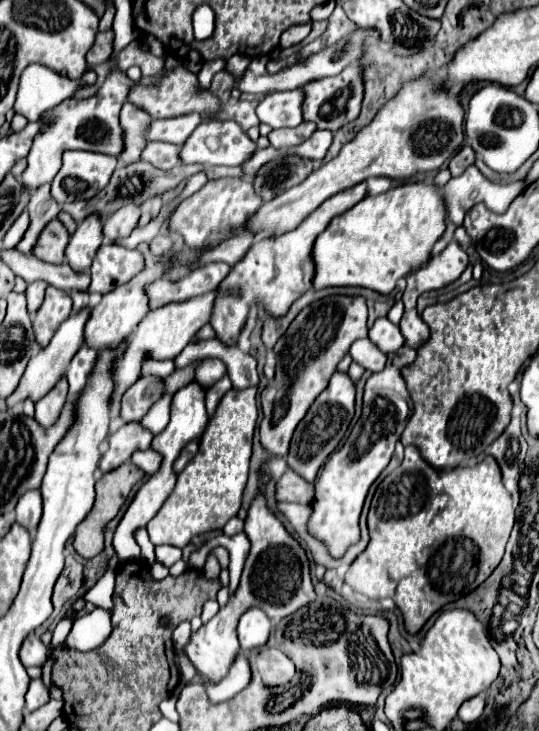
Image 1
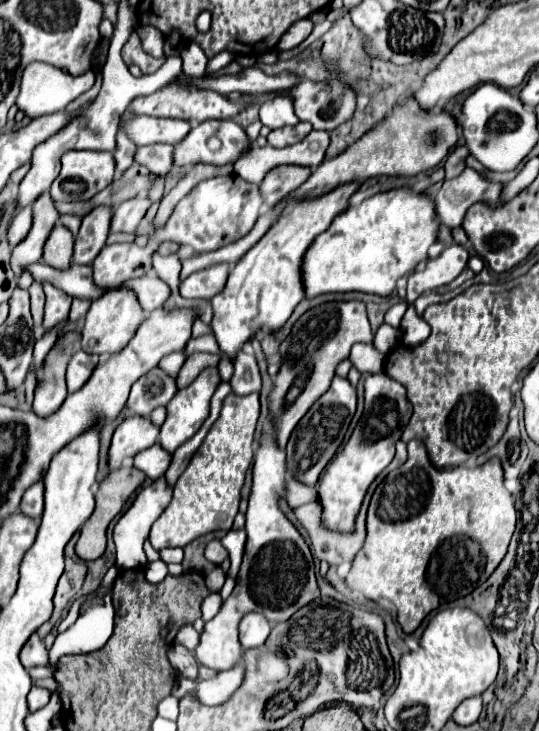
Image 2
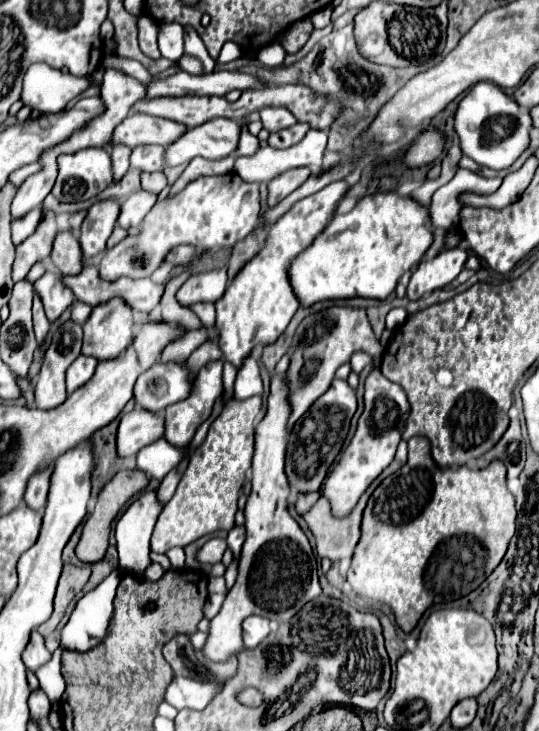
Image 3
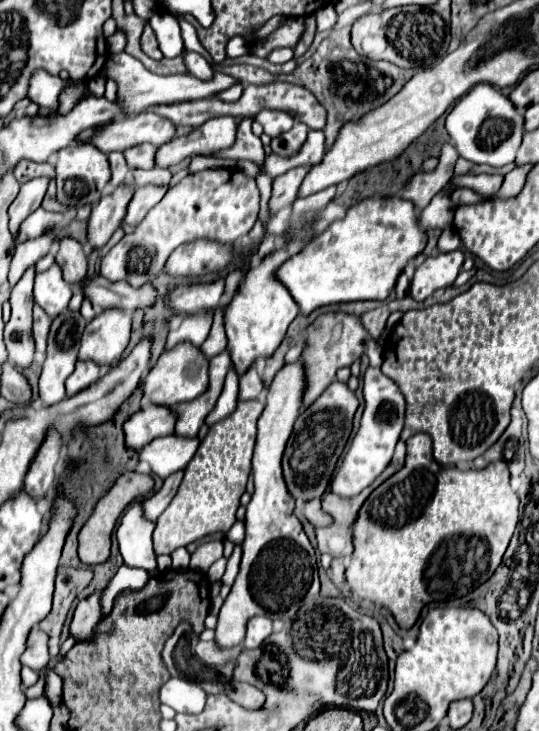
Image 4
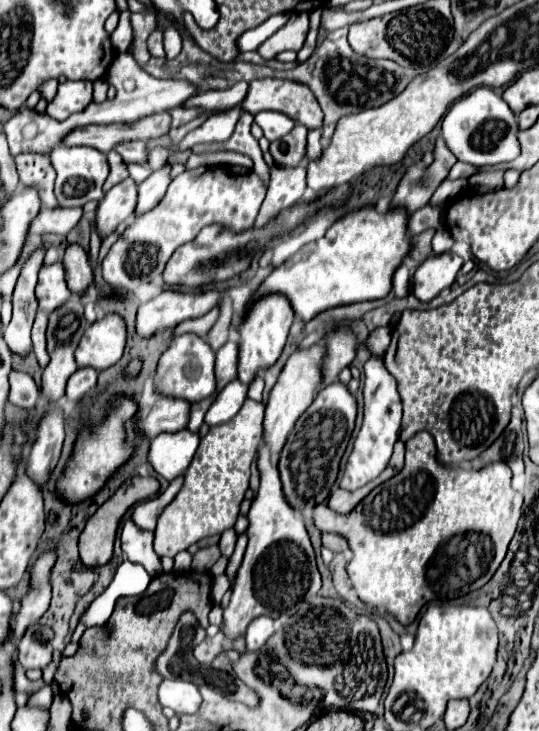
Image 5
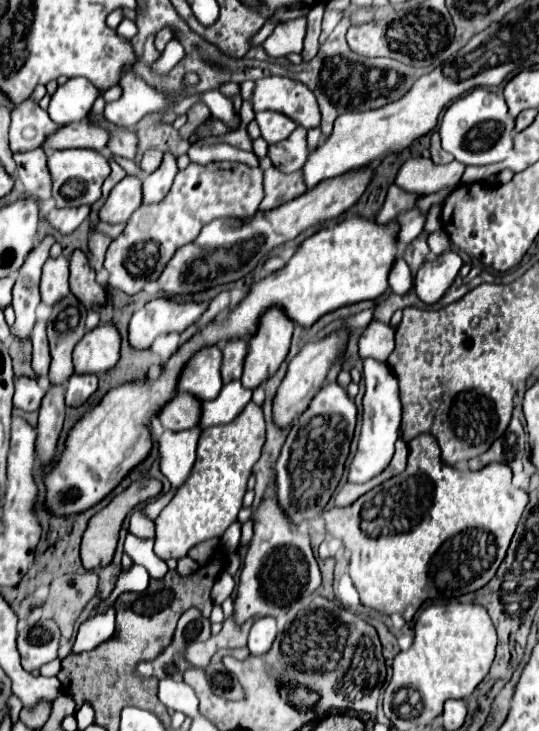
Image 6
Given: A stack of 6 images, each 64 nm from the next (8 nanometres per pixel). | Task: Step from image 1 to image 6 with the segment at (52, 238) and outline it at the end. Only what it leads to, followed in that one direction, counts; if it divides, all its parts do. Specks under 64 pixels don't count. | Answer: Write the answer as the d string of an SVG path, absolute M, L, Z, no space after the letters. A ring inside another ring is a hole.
M74 250L70 254L70 290L72 294L86 306L98 308L104 304L106 294L104 288L96 282L96 274L88 264L88 258L82 250Z

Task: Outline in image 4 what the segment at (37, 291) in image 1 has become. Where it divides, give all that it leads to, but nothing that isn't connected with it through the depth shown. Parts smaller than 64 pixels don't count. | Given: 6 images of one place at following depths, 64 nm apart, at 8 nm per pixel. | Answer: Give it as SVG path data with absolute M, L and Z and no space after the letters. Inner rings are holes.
M36 304L34 306L34 340L36 340L36 352L46 352L46 338L50 330L52 320L46 316L46 312Z

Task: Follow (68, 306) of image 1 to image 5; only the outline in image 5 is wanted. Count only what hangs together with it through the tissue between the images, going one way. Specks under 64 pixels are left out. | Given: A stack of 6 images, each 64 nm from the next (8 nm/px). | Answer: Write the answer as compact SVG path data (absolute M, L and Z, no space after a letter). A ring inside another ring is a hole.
M56 262L52 266L42 266L36 284L38 306L46 312L54 312L56 308L60 308L60 304L68 302L70 296L72 292L66 286L62 262Z

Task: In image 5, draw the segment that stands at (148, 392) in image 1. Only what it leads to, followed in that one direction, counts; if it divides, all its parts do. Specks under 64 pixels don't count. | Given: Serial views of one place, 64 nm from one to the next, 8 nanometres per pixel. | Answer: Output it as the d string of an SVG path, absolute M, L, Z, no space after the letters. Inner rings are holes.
M182 334L172 340L168 350L158 360L158 370L154 374L154 394L172 396L180 400L204 400L214 394L216 378L214 378L214 352L206 344L206 340L194 334Z

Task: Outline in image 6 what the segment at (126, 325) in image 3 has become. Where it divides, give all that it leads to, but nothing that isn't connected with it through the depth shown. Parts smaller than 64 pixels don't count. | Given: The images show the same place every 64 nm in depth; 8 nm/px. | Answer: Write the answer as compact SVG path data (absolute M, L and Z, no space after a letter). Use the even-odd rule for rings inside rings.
M114 322L100 324L86 332L74 348L74 372L106 372L120 358L120 332Z

